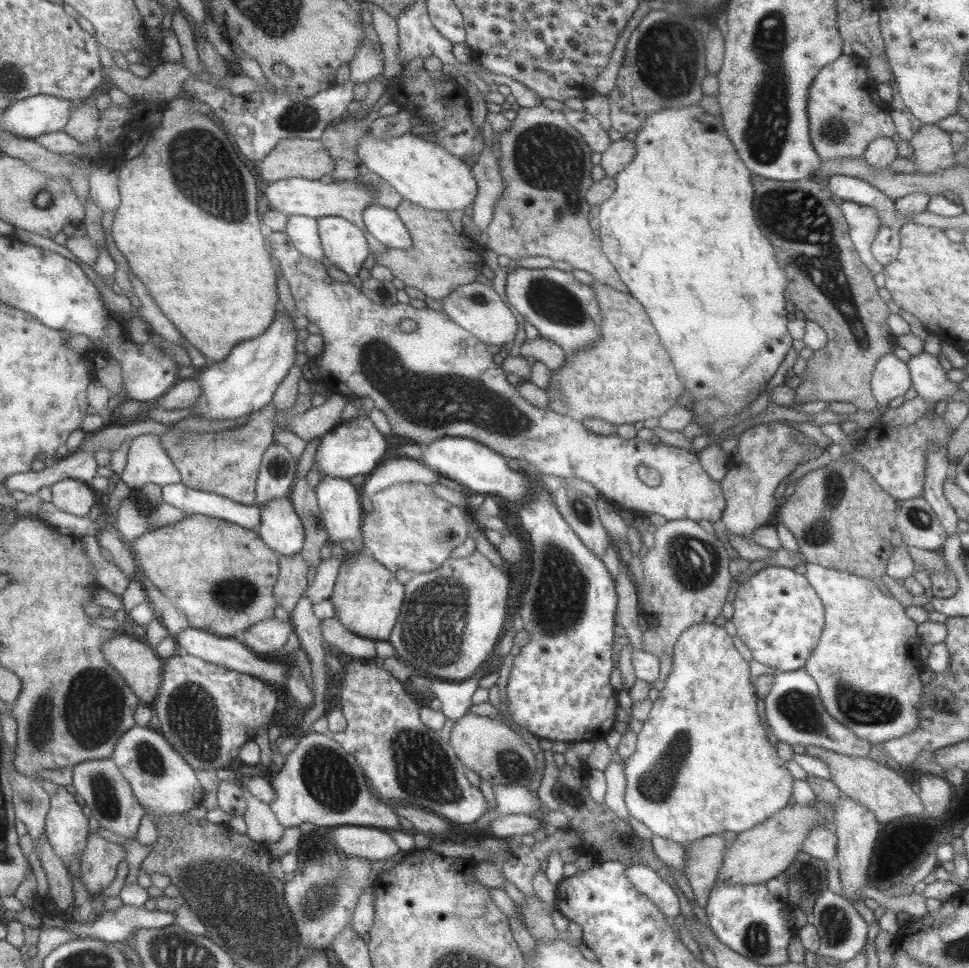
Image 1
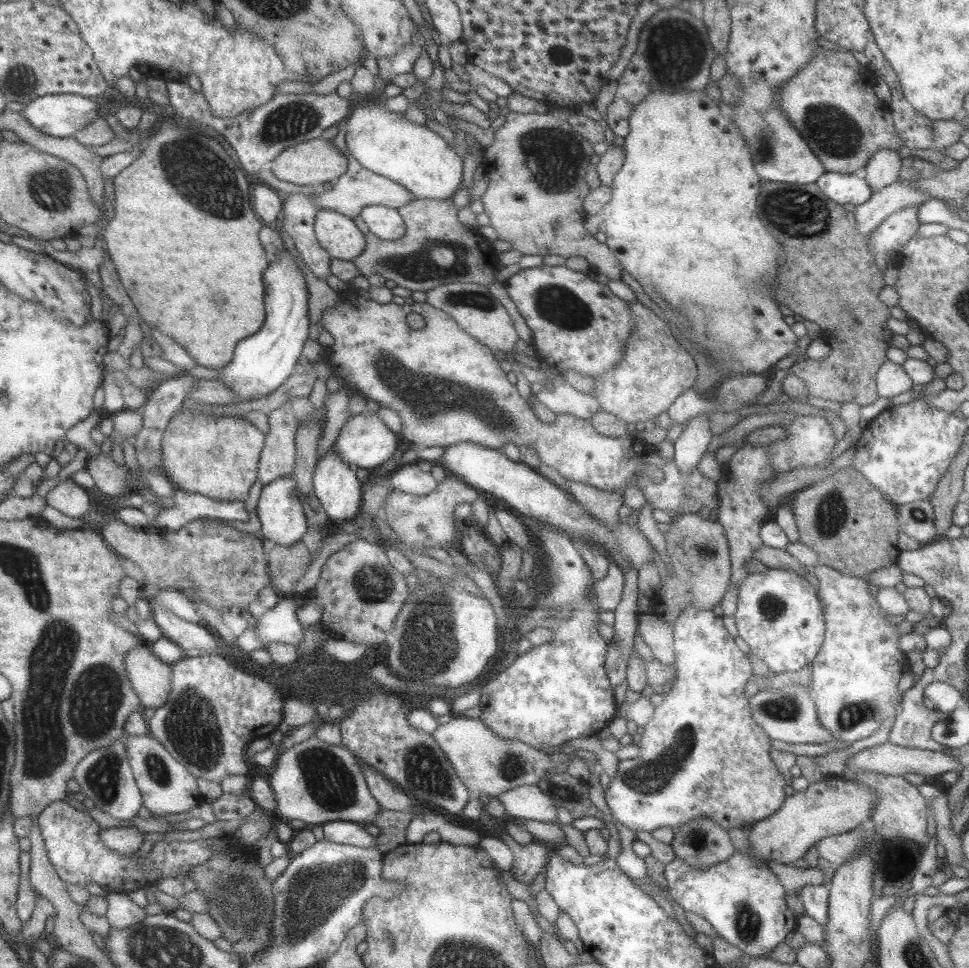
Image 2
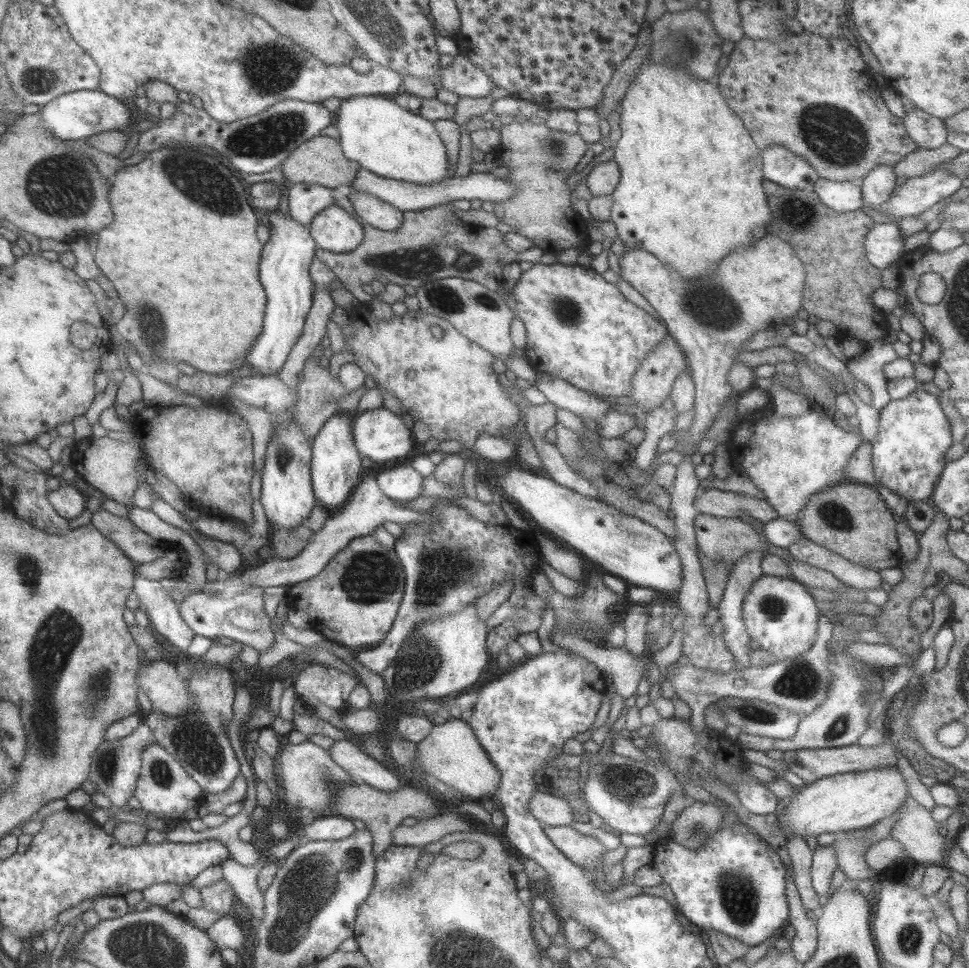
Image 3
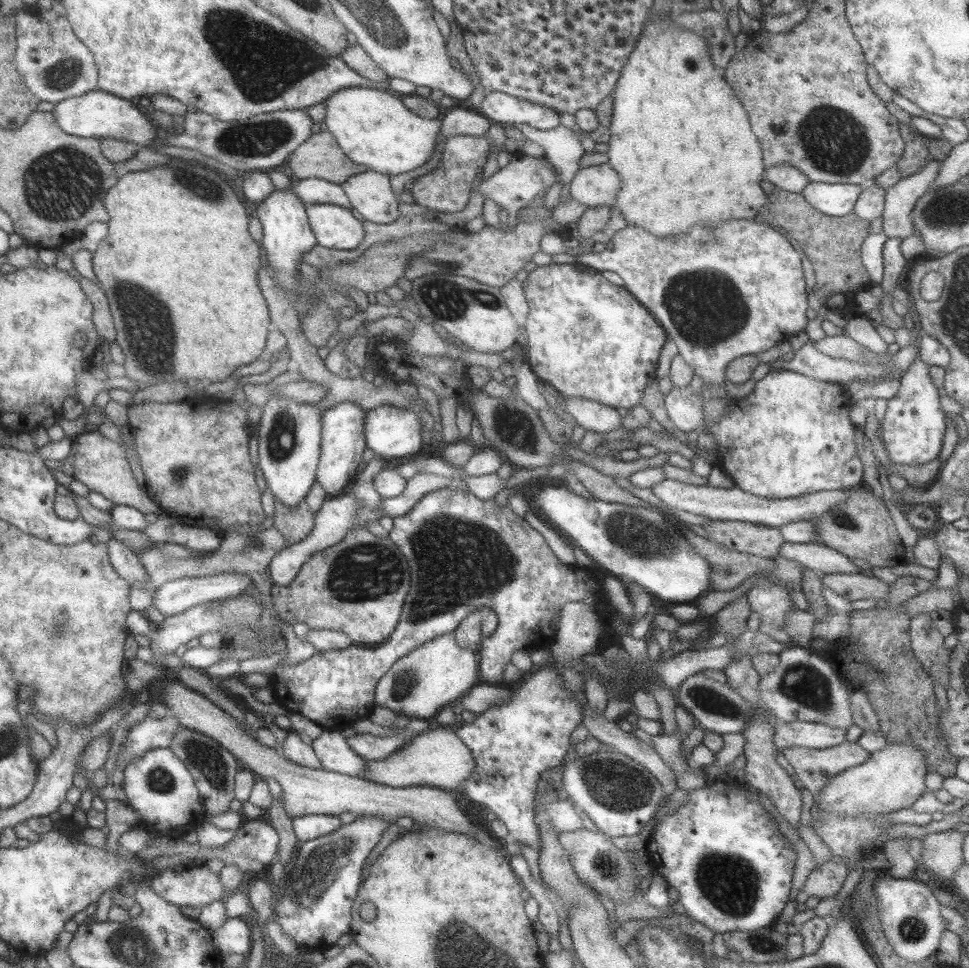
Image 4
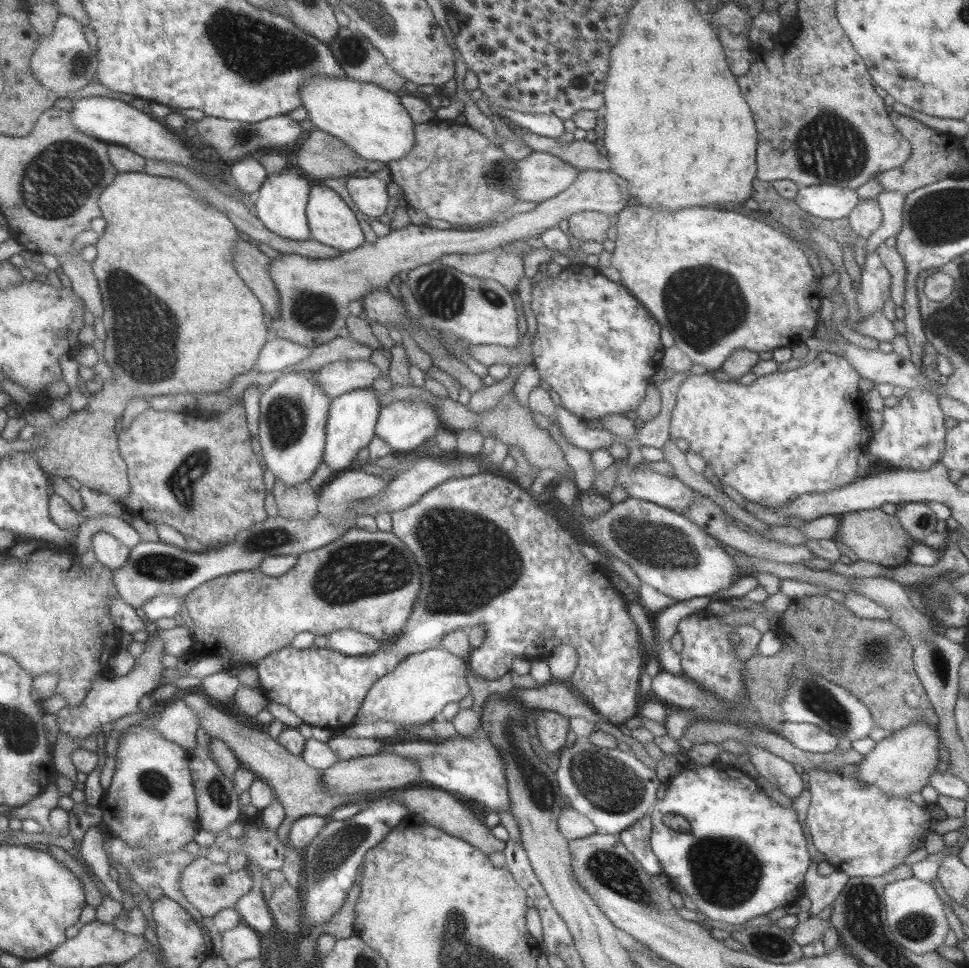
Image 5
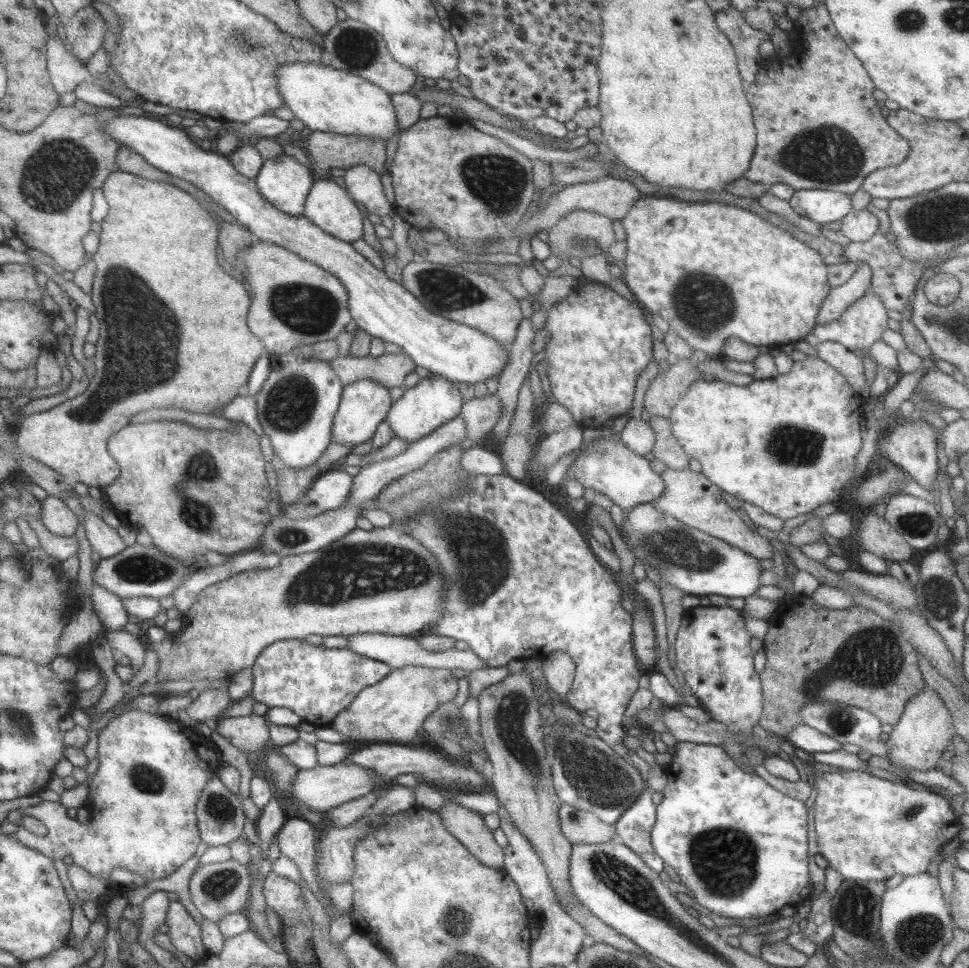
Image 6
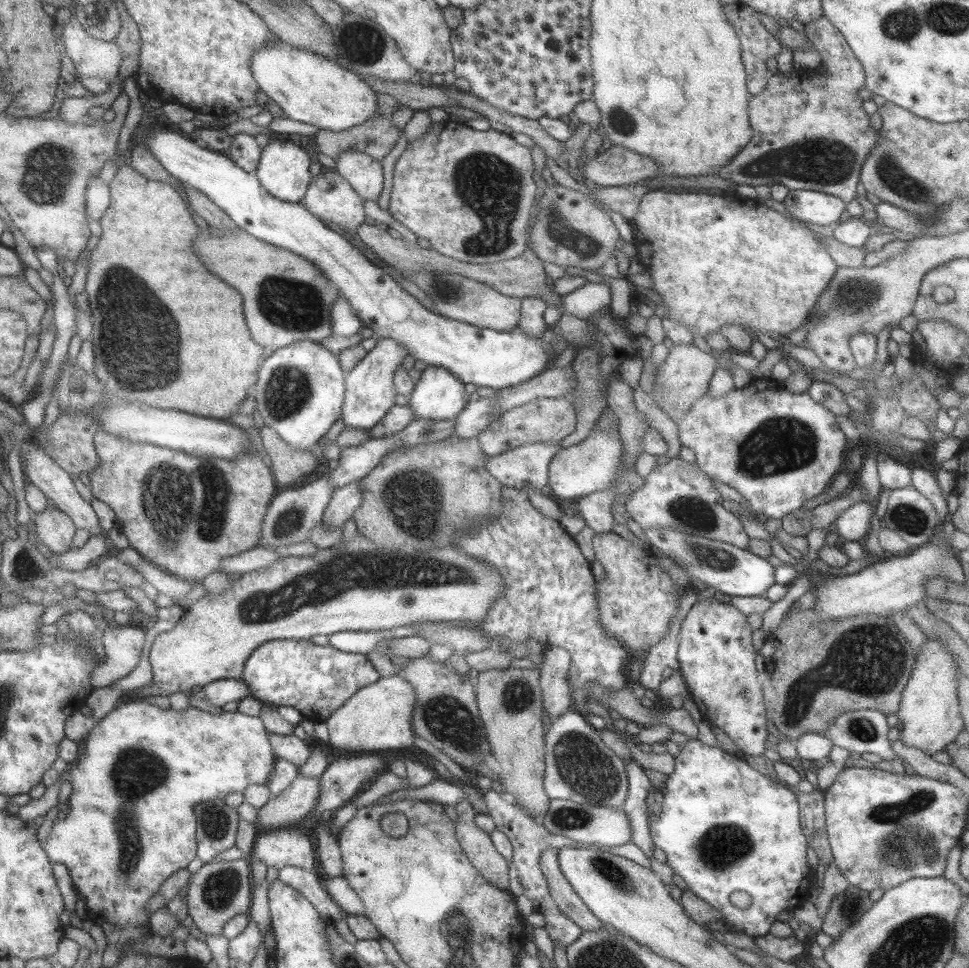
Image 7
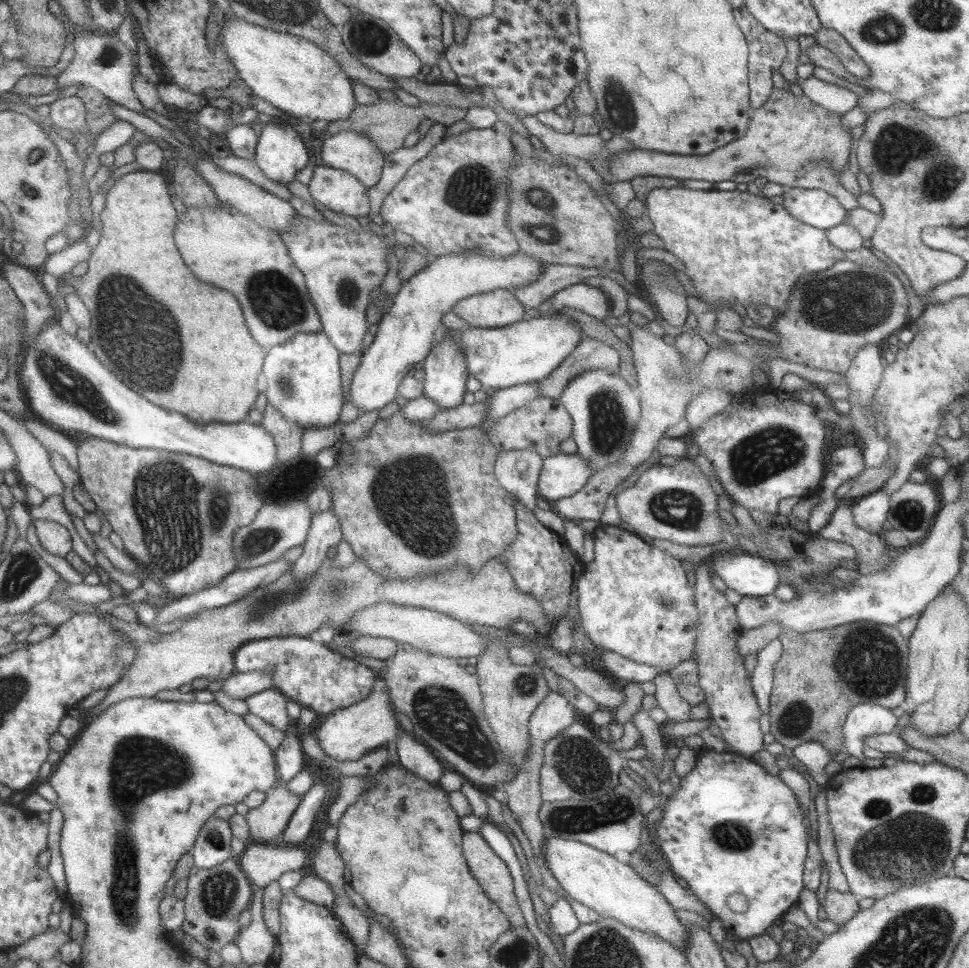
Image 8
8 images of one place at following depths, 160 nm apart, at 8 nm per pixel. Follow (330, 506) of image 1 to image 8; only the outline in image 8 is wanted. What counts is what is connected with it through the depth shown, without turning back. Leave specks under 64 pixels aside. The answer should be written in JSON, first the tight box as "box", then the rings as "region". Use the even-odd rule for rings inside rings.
{"box":[346,252,547,414],"region":[[[523,252],[513,253],[513,256],[497,258],[497,260],[487,259],[475,253],[465,256],[450,254],[435,257],[427,266],[423,266],[406,282],[400,284],[401,288],[392,298],[387,312],[381,316],[374,339],[360,354],[360,363],[353,373],[351,385],[347,391],[346,403],[358,408],[360,414],[379,410],[391,403],[398,396],[400,380],[417,362],[421,362],[427,356],[434,338],[444,329],[441,324],[443,315],[450,312],[457,301],[497,289],[509,289],[511,287],[515,290],[526,286],[539,279],[539,275],[545,271],[545,266],[547,265],[543,262],[533,259]]]}

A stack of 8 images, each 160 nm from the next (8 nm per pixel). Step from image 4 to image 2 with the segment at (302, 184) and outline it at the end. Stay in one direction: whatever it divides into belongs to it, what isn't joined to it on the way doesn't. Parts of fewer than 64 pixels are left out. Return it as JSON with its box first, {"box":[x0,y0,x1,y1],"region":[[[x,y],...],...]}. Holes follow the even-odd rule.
{"box":[257,193,330,486],"region":[[[306,193],[286,195],[282,201],[282,227],[293,240],[301,261],[316,278],[325,280],[330,274],[327,252],[319,247],[314,235],[314,218],[318,208],[310,203]],[[289,398],[285,404],[275,408],[266,414],[268,420],[268,431],[264,434],[264,443],[258,458],[257,478],[262,486],[279,477],[286,477],[292,474],[295,460],[294,434],[299,421],[299,414],[295,414],[291,401],[296,398]]]}

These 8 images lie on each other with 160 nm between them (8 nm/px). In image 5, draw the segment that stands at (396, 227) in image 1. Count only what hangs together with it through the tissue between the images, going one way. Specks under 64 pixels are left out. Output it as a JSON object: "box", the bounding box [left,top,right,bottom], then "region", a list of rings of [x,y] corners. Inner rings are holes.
{"box":[345,170,390,219],"region":[[[383,170],[373,172],[367,177],[349,176],[345,187],[358,211],[369,219],[374,219],[384,214],[389,204],[390,196],[385,191],[385,184],[388,181],[390,181],[390,174]]]}

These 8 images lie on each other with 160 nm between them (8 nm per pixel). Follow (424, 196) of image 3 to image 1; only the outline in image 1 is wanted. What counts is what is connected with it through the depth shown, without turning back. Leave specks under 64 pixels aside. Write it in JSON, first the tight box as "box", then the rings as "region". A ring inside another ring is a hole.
{"box":[264,177,376,230],"region":[[[293,177],[277,182],[268,183],[264,195],[267,198],[265,205],[273,210],[278,210],[284,215],[303,215],[318,219],[320,216],[340,216],[365,230],[362,221],[362,210],[372,202],[376,196],[376,188],[367,181],[342,180],[325,184],[319,180]]]}

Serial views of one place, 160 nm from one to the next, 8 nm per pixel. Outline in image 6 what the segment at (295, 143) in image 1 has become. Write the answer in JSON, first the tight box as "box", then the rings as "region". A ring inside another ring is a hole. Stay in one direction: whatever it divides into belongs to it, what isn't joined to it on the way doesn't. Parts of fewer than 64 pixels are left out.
{"box":[304,131,385,174],"region":[[[312,131],[304,150],[314,166],[345,170],[353,165],[366,164],[380,174],[385,162],[385,143],[383,139],[370,137]]]}

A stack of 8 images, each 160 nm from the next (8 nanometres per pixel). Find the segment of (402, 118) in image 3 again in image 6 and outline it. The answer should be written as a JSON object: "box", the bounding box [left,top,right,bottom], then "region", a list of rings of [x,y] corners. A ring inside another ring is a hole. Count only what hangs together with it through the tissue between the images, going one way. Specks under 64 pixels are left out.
{"box":[274,61,399,143],"region":[[[297,61],[277,65],[274,82],[284,105],[311,131],[371,136],[370,139],[383,139],[385,143],[399,129],[390,94],[351,72],[322,63]]]}

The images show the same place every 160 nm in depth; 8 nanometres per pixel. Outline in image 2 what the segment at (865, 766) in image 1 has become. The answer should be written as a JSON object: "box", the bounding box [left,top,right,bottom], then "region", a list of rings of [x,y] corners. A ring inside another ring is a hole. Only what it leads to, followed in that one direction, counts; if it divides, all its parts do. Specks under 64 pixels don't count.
{"box":[843,773,929,845],"region":[[[851,773],[849,777],[843,776],[851,782],[863,784],[873,789],[873,796],[877,796],[877,803],[873,805],[868,825],[874,828],[874,832],[882,838],[904,838],[917,844],[925,845],[927,838],[927,822],[929,812],[926,810],[927,800],[921,797],[916,786],[911,786],[902,776],[890,776],[880,773]]]}

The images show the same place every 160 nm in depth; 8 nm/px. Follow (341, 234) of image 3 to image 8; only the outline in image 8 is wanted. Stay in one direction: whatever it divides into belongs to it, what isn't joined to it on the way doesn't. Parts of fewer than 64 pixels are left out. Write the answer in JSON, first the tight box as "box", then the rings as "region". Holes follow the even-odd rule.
{"box":[308,164,369,216],"region":[[[325,164],[312,170],[308,192],[323,207],[347,216],[365,216],[369,212],[368,188],[347,171]]]}

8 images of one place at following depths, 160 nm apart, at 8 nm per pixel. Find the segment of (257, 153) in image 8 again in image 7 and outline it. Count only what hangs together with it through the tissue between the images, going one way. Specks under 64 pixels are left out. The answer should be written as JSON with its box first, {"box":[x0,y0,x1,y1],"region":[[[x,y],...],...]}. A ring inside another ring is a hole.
{"box":[254,138,312,203],"region":[[[276,138],[269,140],[265,146],[260,148],[260,157],[254,173],[261,186],[270,195],[287,202],[298,203],[312,179],[308,171],[310,163],[311,160],[303,148],[286,138]]]}

